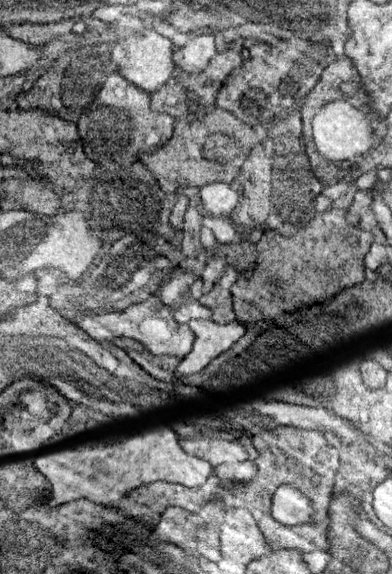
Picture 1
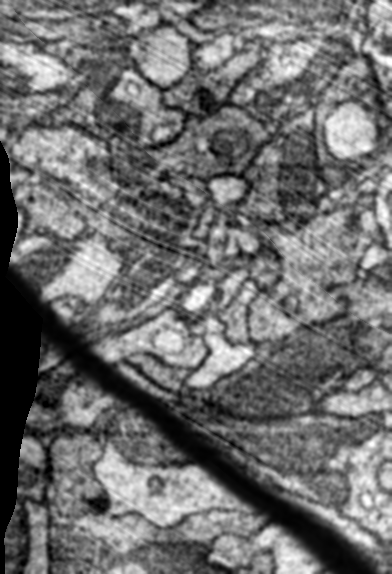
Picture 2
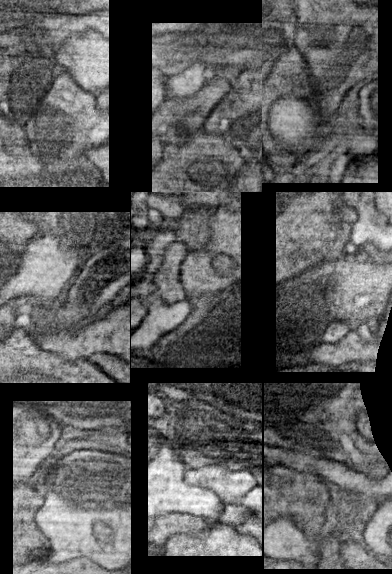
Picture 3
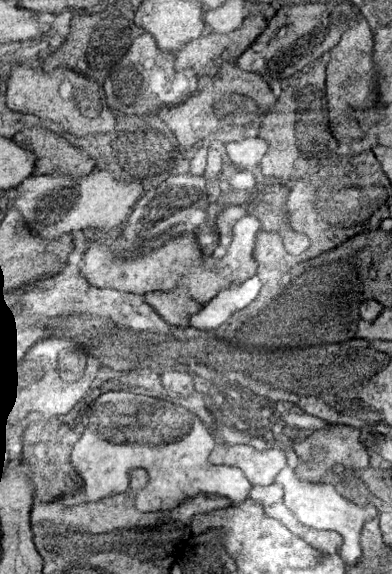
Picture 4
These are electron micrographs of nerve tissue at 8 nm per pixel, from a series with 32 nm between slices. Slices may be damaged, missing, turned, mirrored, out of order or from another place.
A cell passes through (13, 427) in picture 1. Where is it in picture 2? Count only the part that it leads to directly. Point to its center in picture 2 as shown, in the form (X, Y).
(59, 397)

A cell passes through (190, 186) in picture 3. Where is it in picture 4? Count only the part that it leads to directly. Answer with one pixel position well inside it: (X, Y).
(229, 106)

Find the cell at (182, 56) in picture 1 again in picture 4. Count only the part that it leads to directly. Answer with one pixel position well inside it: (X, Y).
(228, 18)

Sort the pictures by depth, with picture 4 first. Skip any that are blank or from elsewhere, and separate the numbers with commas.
4, 3, 2, 1

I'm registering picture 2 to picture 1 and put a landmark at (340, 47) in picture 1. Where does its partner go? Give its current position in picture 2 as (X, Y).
(359, 45)

